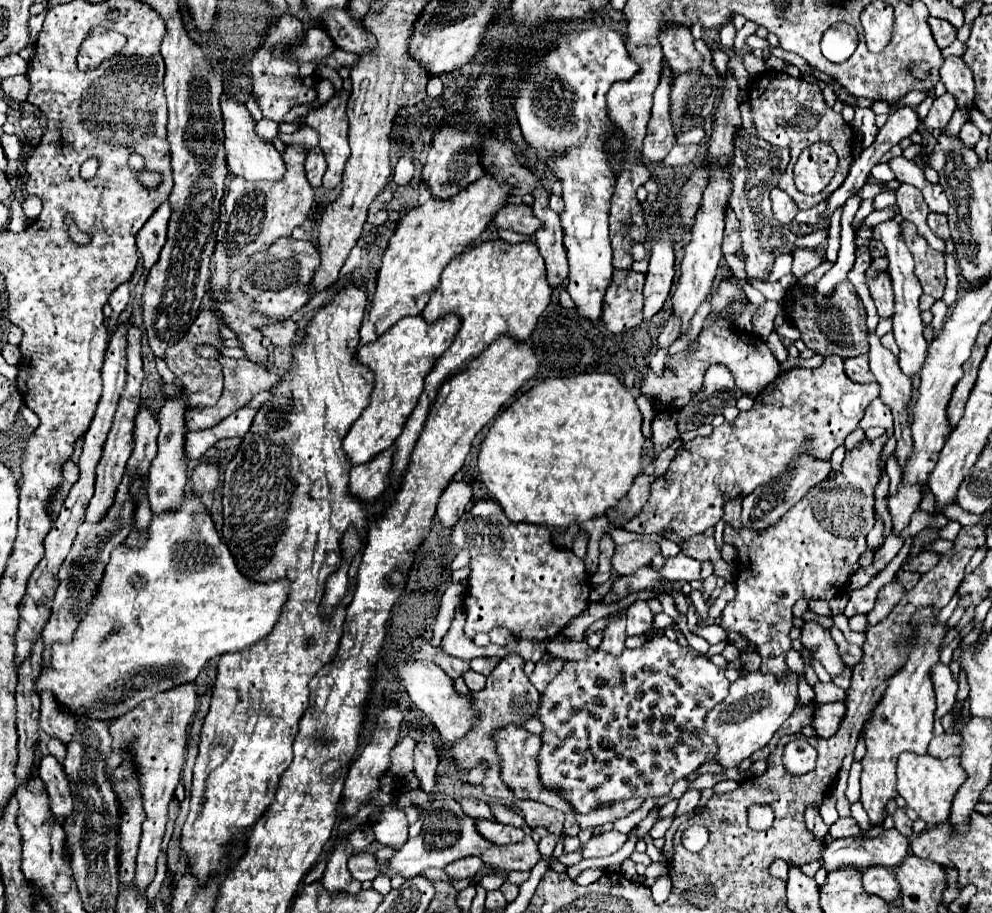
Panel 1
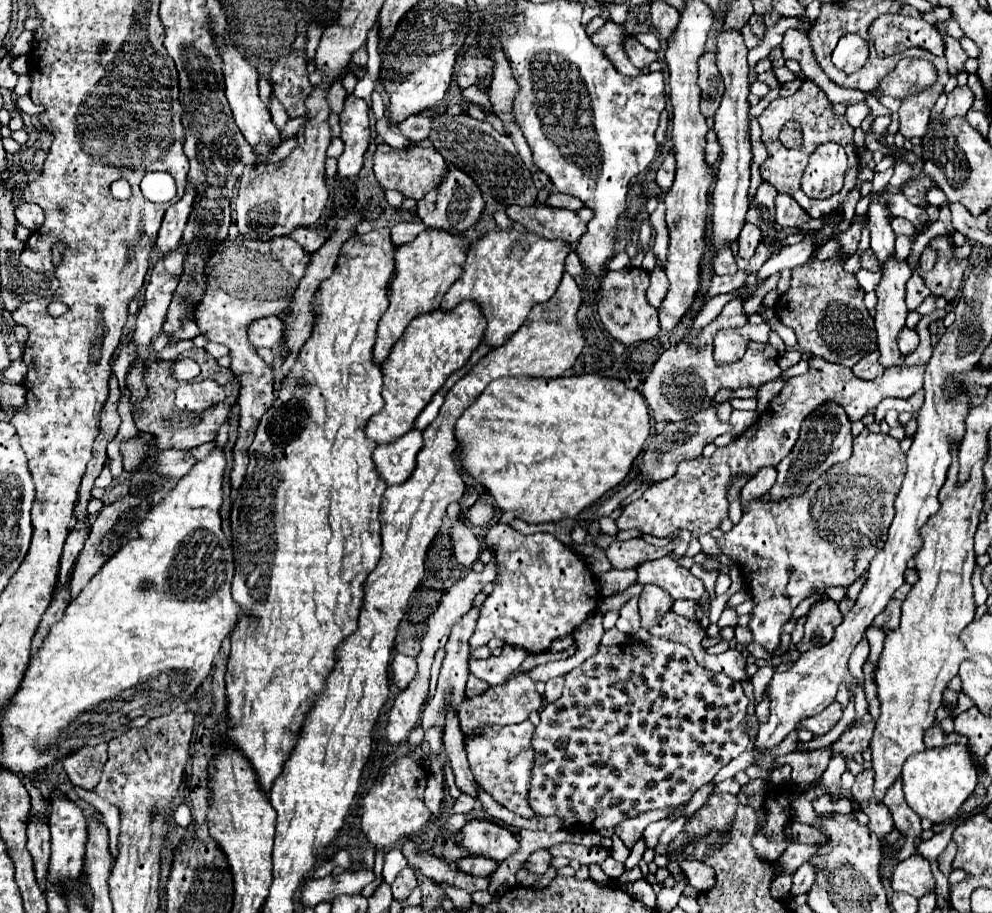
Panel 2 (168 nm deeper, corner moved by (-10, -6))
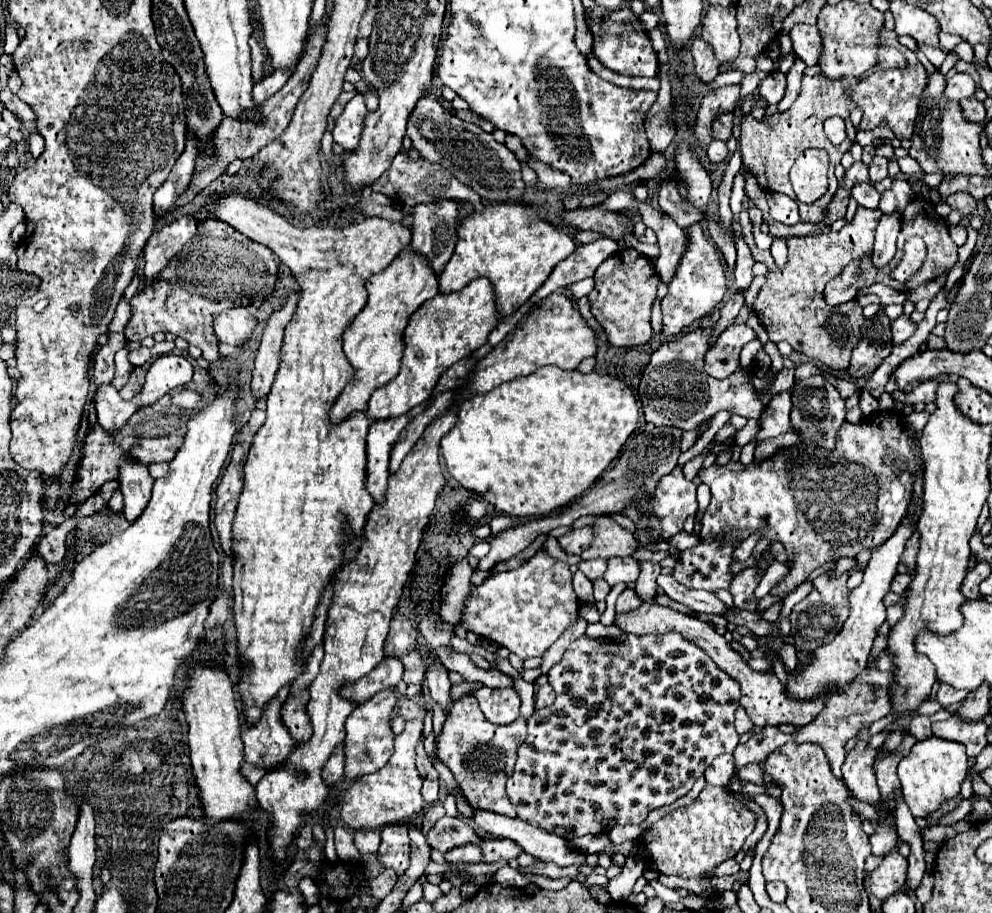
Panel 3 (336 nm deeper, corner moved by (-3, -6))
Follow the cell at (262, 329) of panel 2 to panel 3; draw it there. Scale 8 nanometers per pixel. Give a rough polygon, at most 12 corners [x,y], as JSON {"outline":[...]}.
{"outline":[[245,307],[215,317],[221,343],[245,345],[257,319]]}

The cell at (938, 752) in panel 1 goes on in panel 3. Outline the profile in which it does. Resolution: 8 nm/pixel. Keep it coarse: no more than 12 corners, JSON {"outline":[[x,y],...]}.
{"outline":[[911,717],[909,733],[917,739],[933,737],[929,717]]}

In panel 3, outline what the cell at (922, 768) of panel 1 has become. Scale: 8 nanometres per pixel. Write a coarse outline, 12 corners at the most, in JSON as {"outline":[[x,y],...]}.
{"outline":[[917,741],[899,763],[903,801],[927,817],[961,793],[963,745]]}

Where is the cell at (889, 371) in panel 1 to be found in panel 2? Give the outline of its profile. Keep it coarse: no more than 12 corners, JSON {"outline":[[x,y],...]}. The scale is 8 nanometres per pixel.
{"outline":[[894,253],[874,293],[880,363],[900,365],[896,335],[908,309],[904,285],[912,277]]}

